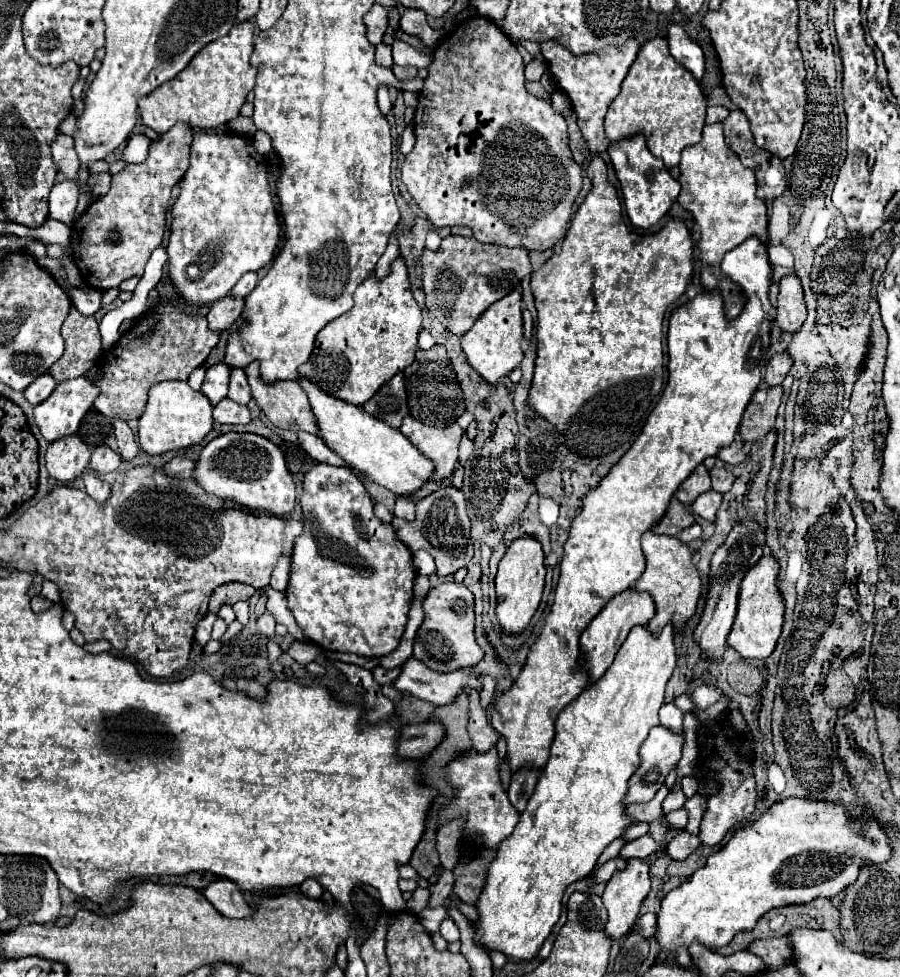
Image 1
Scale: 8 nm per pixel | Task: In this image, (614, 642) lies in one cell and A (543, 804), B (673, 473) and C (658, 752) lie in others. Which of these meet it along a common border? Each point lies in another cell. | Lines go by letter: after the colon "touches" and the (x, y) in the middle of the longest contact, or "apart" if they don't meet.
A: touches (618, 651)
B: touches (586, 627)
C: apart

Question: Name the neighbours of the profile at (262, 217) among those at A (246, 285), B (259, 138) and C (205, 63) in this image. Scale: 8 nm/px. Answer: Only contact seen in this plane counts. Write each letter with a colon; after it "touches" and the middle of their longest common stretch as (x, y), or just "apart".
A: touches (240, 278)
B: touches (255, 148)
C: touches (205, 130)

